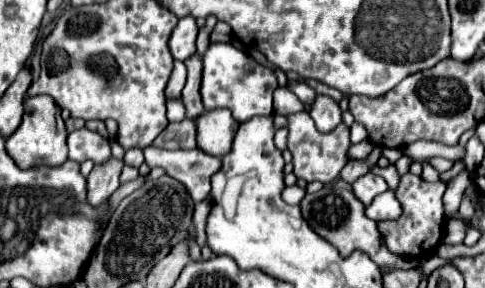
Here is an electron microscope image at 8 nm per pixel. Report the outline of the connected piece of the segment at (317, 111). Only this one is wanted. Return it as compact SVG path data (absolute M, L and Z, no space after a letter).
M327 95L315 97L309 115L313 117L313 121L321 133L329 133L341 123L340 107L337 105L337 101L331 101L331 97L327 97Z

